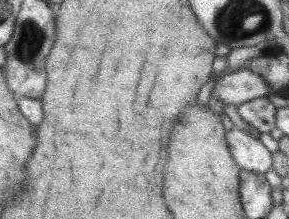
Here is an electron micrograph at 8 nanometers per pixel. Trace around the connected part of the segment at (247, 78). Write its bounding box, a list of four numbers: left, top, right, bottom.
[211,68,271,107]

